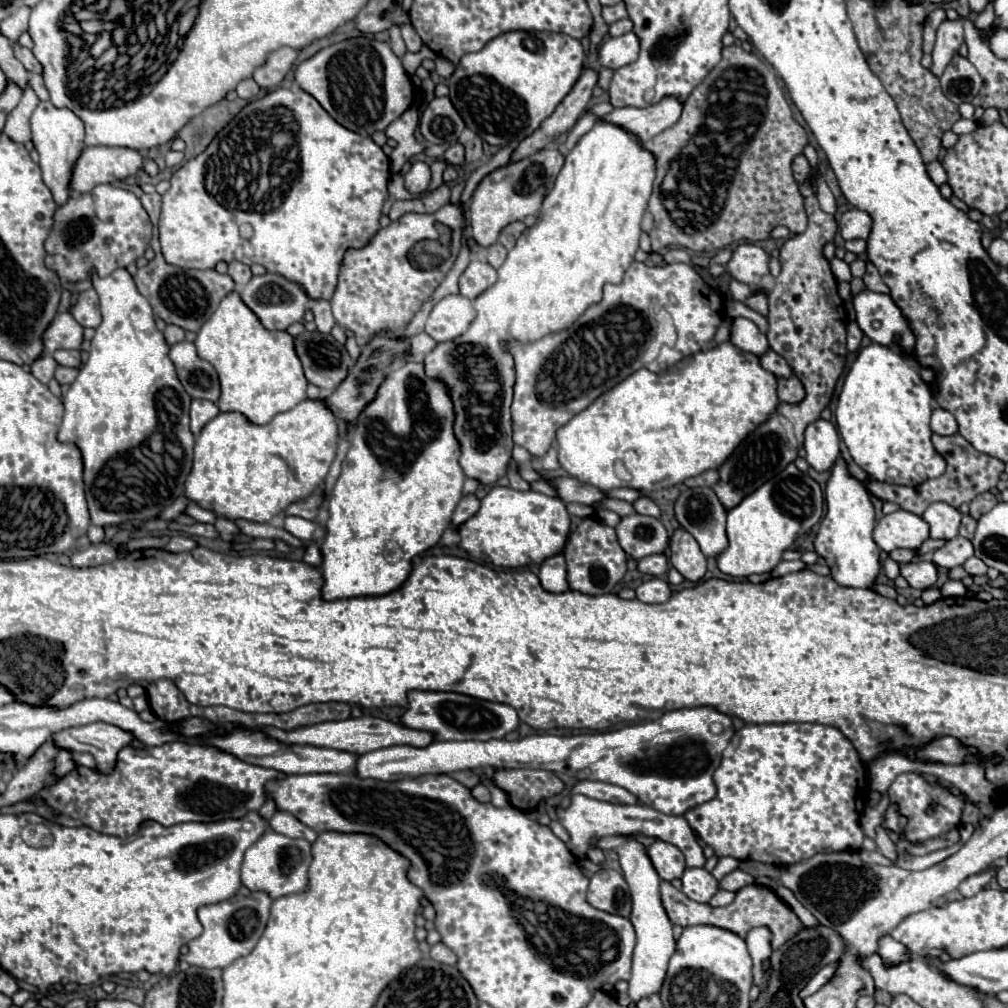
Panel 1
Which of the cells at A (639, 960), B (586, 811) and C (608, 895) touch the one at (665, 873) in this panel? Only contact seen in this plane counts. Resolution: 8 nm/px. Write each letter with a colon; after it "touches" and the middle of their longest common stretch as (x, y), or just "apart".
A: touches (653, 864)
B: touches (676, 848)
C: apart

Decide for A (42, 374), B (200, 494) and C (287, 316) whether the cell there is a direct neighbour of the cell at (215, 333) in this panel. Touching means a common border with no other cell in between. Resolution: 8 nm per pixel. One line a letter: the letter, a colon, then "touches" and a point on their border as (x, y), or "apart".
A: apart
B: touches (265, 422)
C: touches (256, 314)

